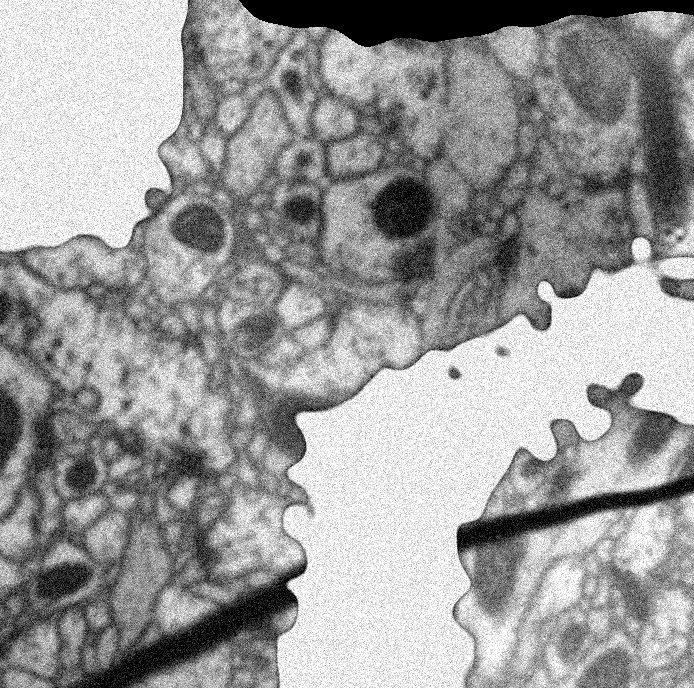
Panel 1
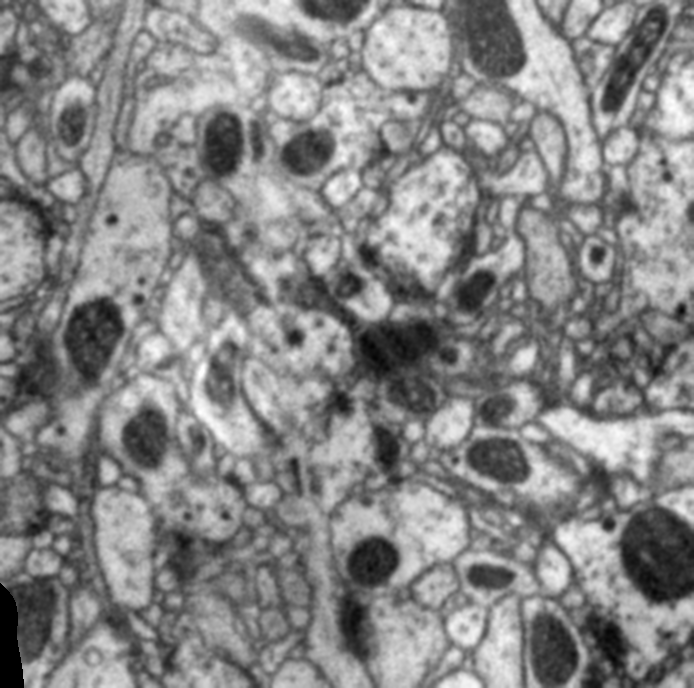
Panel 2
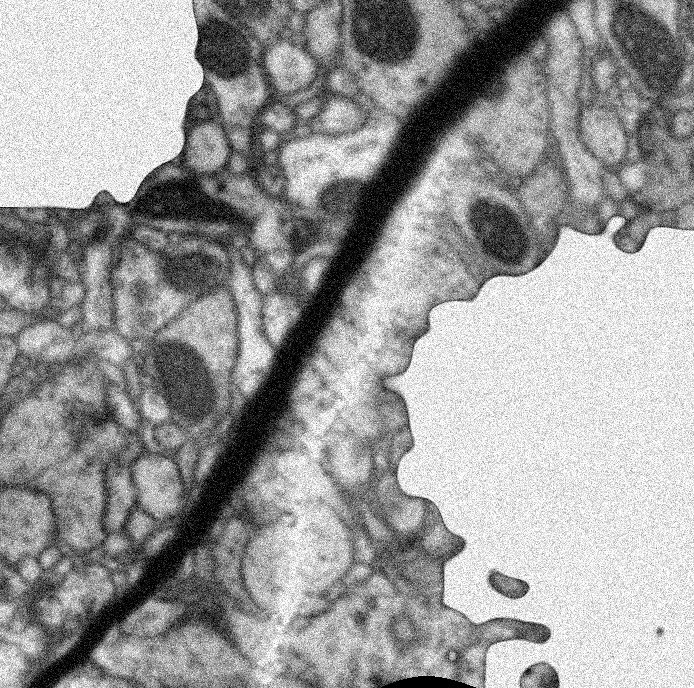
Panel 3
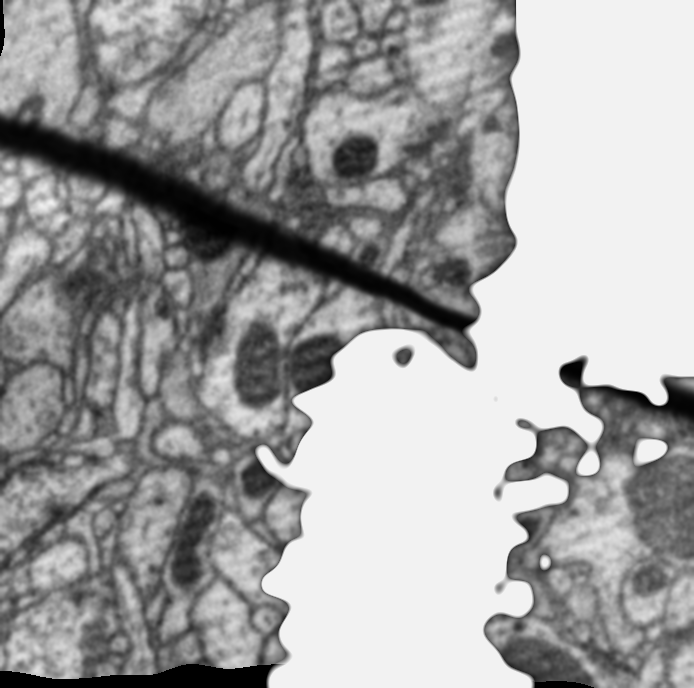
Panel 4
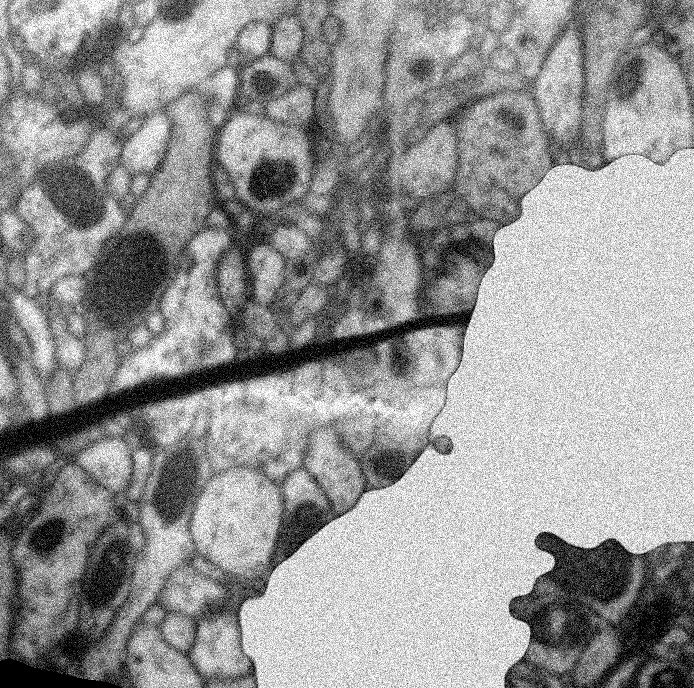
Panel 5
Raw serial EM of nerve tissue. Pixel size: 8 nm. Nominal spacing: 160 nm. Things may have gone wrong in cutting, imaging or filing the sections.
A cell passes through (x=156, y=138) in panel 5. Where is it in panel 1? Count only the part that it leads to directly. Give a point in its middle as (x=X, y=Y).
(x=232, y=112)

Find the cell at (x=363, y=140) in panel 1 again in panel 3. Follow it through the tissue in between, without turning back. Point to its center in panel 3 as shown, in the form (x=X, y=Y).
(x=341, y=115)

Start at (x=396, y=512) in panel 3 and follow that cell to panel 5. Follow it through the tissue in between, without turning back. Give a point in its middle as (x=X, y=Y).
(x=336, y=471)

